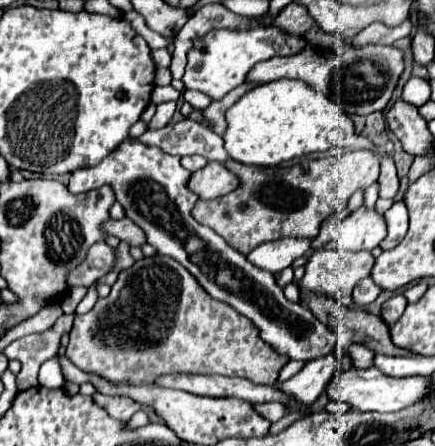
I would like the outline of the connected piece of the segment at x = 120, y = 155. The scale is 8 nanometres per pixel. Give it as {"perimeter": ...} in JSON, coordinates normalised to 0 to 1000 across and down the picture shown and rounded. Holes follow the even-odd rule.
{"perimeter":[[[285,318],[230,368],[166,386],[156,426],[166,435],[184,435],[230,422],[234,413],[253,413],[267,430],[267,448],[285,462],[290,484],[331,511],[340,547],[349,547],[363,570],[409,583],[451,619],[460,641],[487,668],[529,682],[556,709],[579,717],[579,726],[589,726],[598,740],[598,758],[634,780],[634,789],[648,798],[713,812],[768,789],[772,753],[754,731],[736,726],[717,700],[708,700],[703,682],[662,677],[625,610],[589,601],[556,565],[543,565],[533,552],[524,552],[506,525],[446,493],[441,466],[455,453],[455,439],[432,422],[437,395],[441,390],[418,377],[414,350],[391,350],[363,327]],[[736,762],[745,762],[745,771],[736,771]]]}

